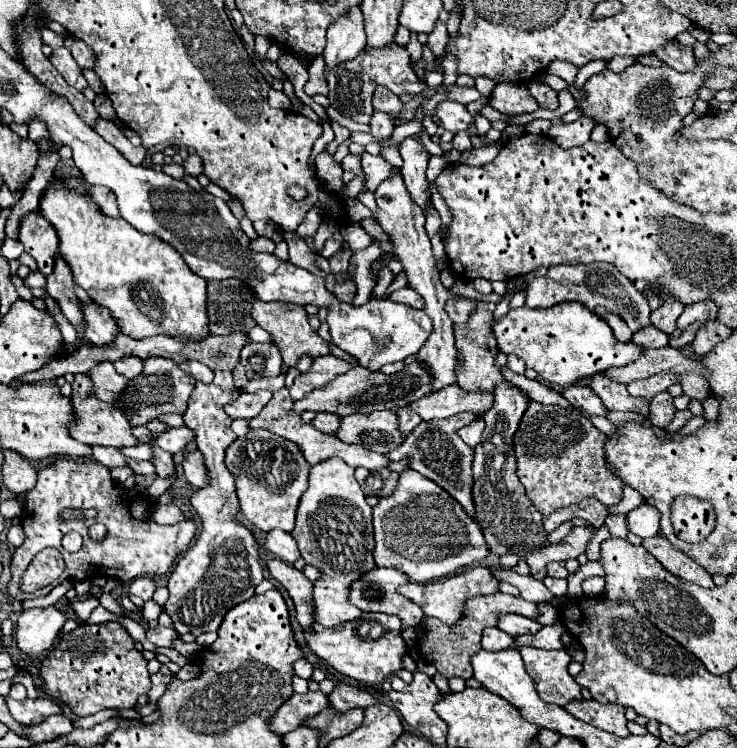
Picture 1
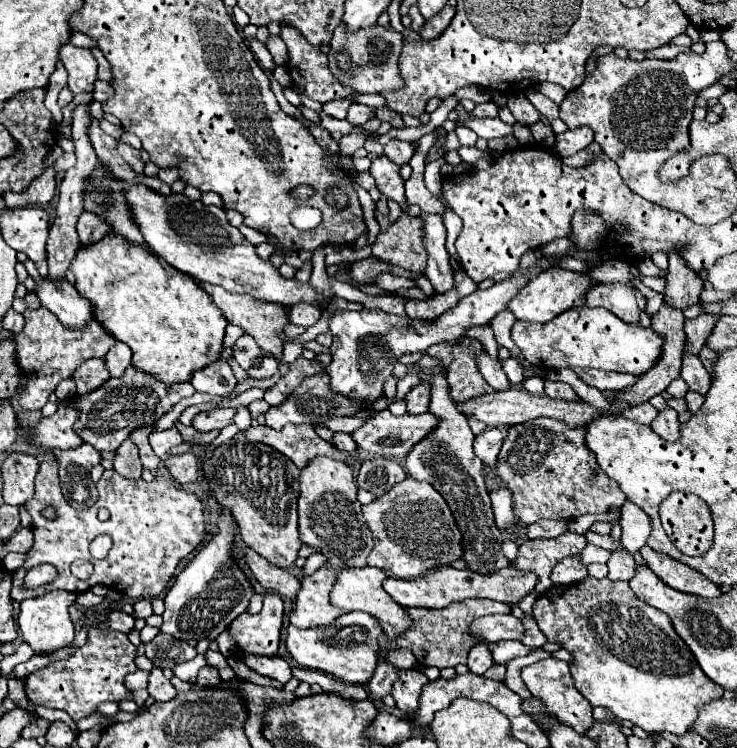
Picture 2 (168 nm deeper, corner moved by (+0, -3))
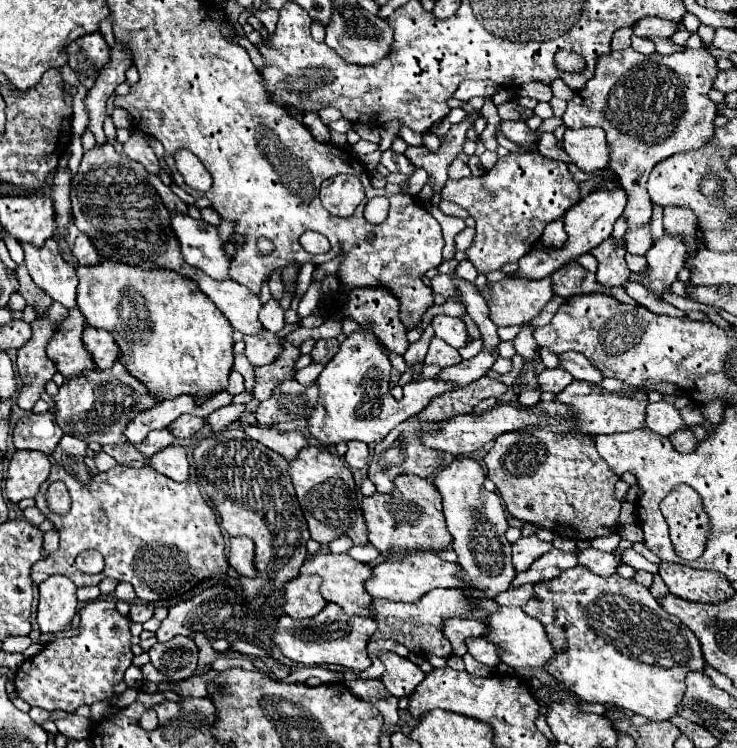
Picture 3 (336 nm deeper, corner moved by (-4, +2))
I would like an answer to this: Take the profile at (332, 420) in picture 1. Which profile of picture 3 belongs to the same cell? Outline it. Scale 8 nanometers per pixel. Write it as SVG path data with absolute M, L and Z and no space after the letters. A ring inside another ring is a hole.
M351 441L347 447L349 447L349 451L345 455L347 465L351 469L367 467L367 463L369 463L369 447L365 443L359 443L359 441Z

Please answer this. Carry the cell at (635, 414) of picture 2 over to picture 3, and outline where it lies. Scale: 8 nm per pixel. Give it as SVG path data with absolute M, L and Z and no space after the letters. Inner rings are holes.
M665 401L647 405L647 427L663 437L669 437L679 429L689 429L689 425L683 423L679 411Z

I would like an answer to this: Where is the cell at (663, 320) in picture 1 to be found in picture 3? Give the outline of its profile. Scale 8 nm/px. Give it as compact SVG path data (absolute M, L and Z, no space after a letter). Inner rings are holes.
M665 207L663 209L663 225L665 225L665 231L667 233L681 233L685 235L685 241L689 241L689 247L691 247L691 255L695 255L695 247L697 247L697 241L695 241L695 227L697 227L697 217L691 209L687 207Z

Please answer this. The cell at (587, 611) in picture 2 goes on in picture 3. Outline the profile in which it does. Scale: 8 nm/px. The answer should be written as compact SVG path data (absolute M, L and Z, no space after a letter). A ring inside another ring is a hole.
M577 565L553 581L537 583L531 599L521 609L543 623L555 649L555 657L547 663L549 673L589 703L613 703L621 709L645 715L651 721L667 721L677 715L677 705L685 693L685 673L689 669L703 669L705 665L699 639L693 631L675 615L669 615L649 589L621 575L599 577L587 567Z

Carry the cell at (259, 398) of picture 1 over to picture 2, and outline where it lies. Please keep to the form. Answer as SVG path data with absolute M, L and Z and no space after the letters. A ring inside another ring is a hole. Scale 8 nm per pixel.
M215 408L215 410L207 410L207 412L199 412L193 420L193 426L201 432L209 432L209 430L221 430L229 424L233 424L233 416L237 414L235 408Z

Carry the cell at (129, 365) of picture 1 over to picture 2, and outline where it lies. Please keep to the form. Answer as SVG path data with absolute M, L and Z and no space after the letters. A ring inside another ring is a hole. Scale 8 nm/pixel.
M117 342L117 346L113 346L109 350L109 354L105 354L105 362L109 366L109 372L113 378L121 378L127 370L127 366L131 366L131 350L129 346L125 346L123 342Z

